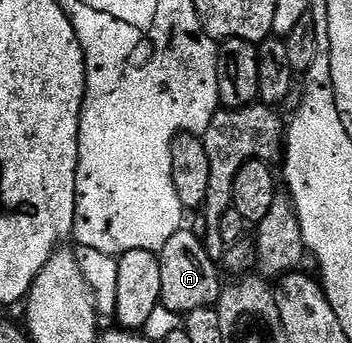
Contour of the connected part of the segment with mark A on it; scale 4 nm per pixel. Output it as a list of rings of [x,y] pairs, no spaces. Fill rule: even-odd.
[[[183,229],[168,237],[168,241],[160,248],[161,306],[170,311],[187,313],[217,304],[224,290],[224,283],[218,280],[219,264],[214,262],[206,252],[206,244],[198,239],[189,229]]]

